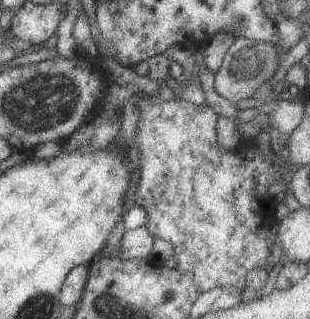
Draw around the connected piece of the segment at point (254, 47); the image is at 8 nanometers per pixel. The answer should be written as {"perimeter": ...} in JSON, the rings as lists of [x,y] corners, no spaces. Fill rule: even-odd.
{"perimeter":[[[237,37],[222,58],[221,66],[214,74],[214,89],[218,95],[224,96],[231,104],[241,98],[251,97],[277,70],[278,50],[276,46],[266,42],[255,42]]]}

